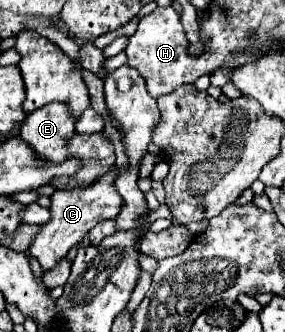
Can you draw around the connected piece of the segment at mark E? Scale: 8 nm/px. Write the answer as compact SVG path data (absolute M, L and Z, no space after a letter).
M51 103L35 109L21 125L19 137L45 163L63 163L69 159L67 141L75 133L75 121L67 113L67 105Z

